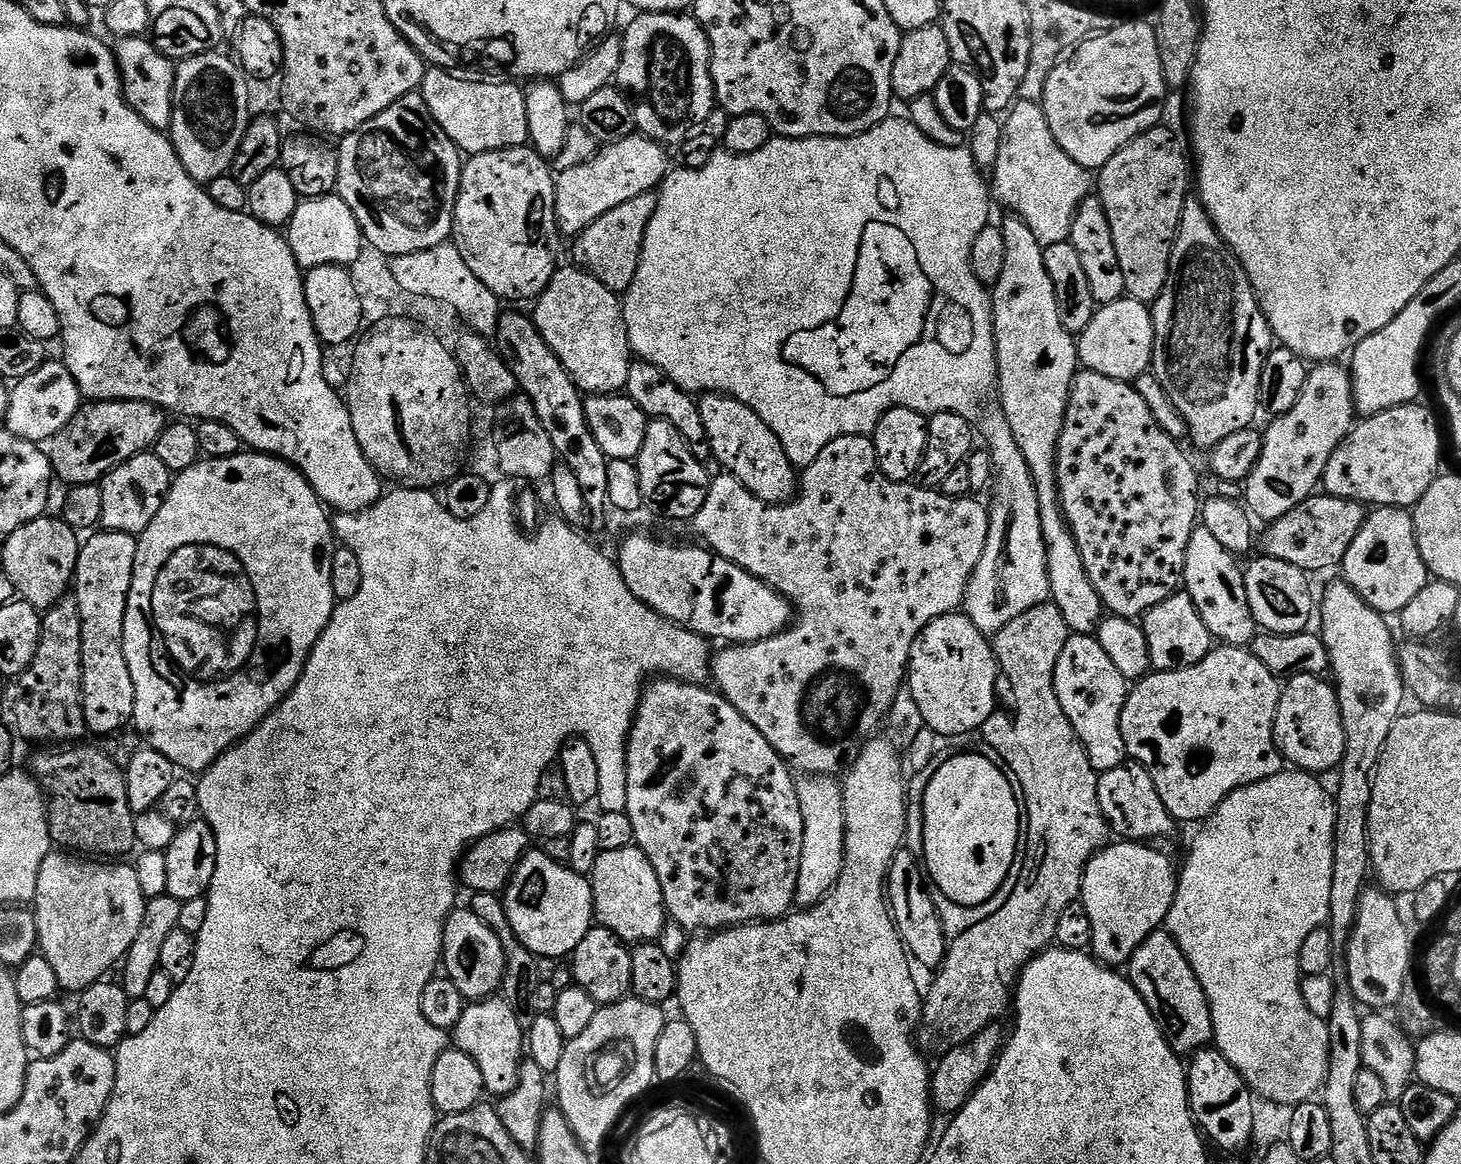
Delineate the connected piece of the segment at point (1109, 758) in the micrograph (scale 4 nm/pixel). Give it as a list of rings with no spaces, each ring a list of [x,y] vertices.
[[[1069,635],[1062,658],[1058,658],[1058,666],[1054,666],[1054,690],[1097,774],[1129,763],[1126,742],[1122,738],[1122,710],[1126,706],[1130,681],[1114,666],[1110,654],[1102,650],[1095,635]]]

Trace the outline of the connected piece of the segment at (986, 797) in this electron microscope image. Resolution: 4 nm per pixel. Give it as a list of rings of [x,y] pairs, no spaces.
[[[949,755],[947,762],[936,768],[924,795],[922,863],[927,879],[939,886],[946,893],[946,898],[963,908],[982,906],[996,898],[996,884],[1006,882],[1009,865],[1014,862],[1021,841],[1022,804],[1017,789],[1009,773],[991,755],[988,756]]]

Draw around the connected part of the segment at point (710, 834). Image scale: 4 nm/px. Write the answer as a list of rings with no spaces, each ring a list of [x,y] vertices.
[[[671,678],[653,679],[641,691],[640,705],[636,708],[636,720],[632,723],[632,732],[628,736],[626,754],[626,806],[630,822],[634,822],[635,847],[646,853],[650,858],[650,866],[654,866],[654,874],[658,874],[664,908],[668,911],[671,923],[682,926],[689,934],[711,934],[726,928],[736,928],[740,924],[781,920],[793,911],[798,886],[798,866],[802,866],[804,819],[802,806],[798,802],[798,780],[793,769],[728,699],[721,696],[719,691],[709,688]]]

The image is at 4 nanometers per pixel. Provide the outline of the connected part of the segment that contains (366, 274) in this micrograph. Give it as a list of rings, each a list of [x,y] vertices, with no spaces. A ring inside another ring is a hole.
[[[365,246],[362,254],[358,254],[358,262],[354,262],[350,266],[354,286],[358,290],[358,298],[362,298],[362,314],[365,325],[371,326],[376,321],[386,318],[409,318],[411,314],[416,323],[428,324],[425,329],[428,332],[444,332],[444,336],[448,336],[448,340],[452,340],[452,336],[461,336],[462,322],[455,310],[450,305],[441,304],[434,298],[415,297],[408,291],[402,290],[402,285],[390,271],[389,259],[386,254],[382,254],[382,250]],[[414,306],[413,312],[410,312],[408,308]]]

